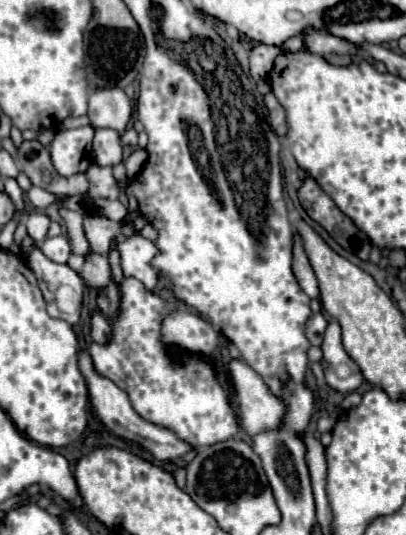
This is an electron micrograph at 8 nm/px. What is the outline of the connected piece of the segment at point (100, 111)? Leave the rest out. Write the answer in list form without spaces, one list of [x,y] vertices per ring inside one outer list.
[[[96,87],[88,99],[88,117],[92,125],[124,131],[132,115],[132,103],[118,87]]]

